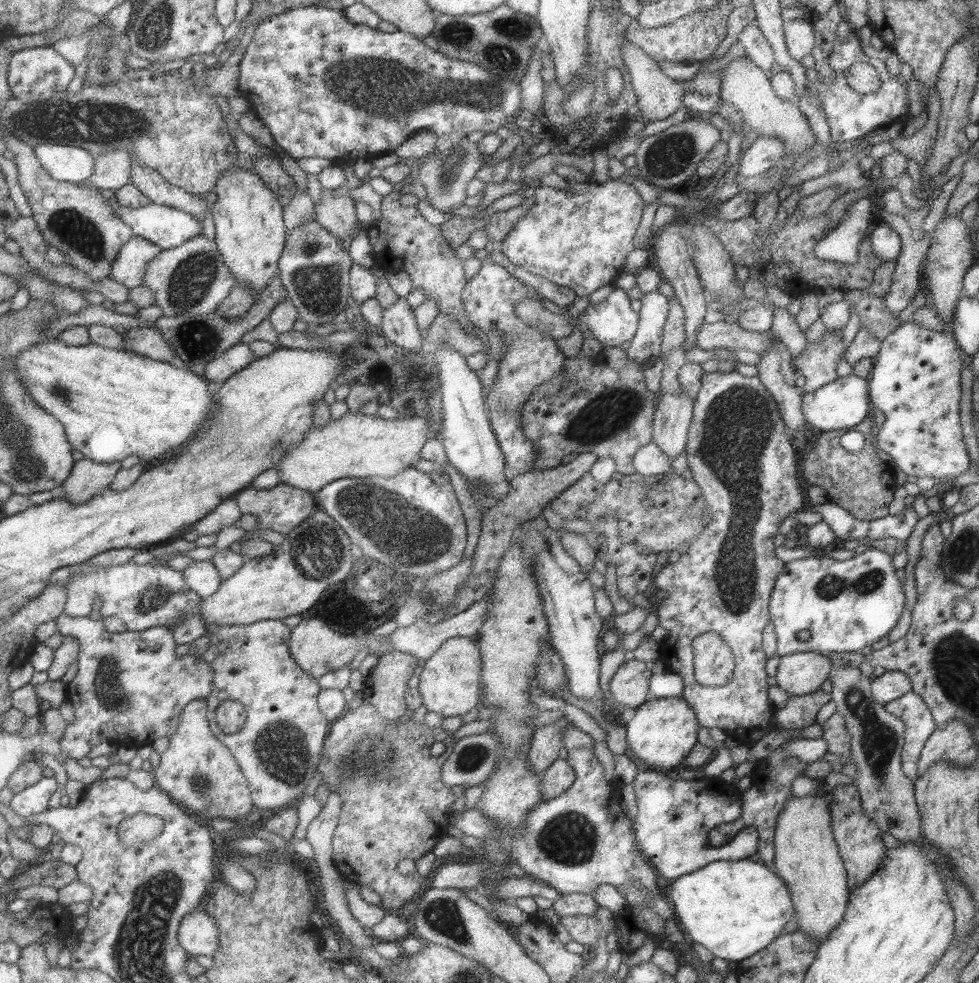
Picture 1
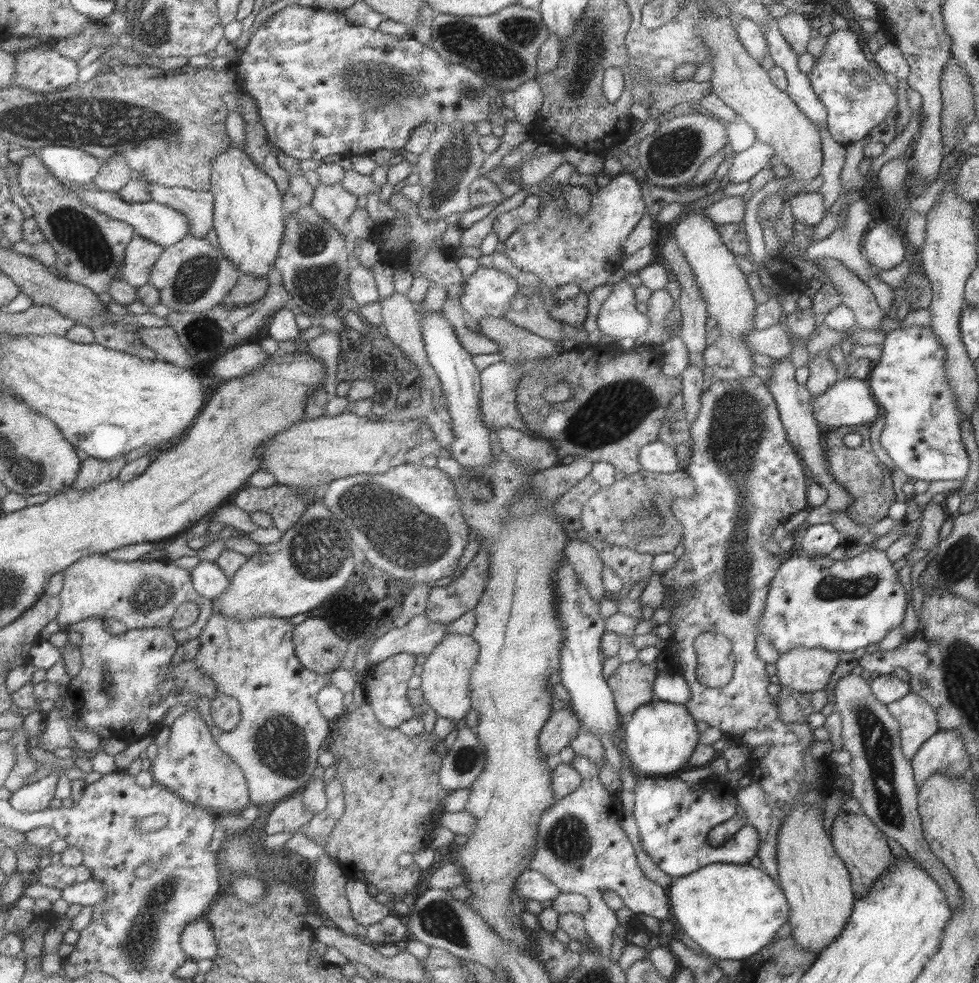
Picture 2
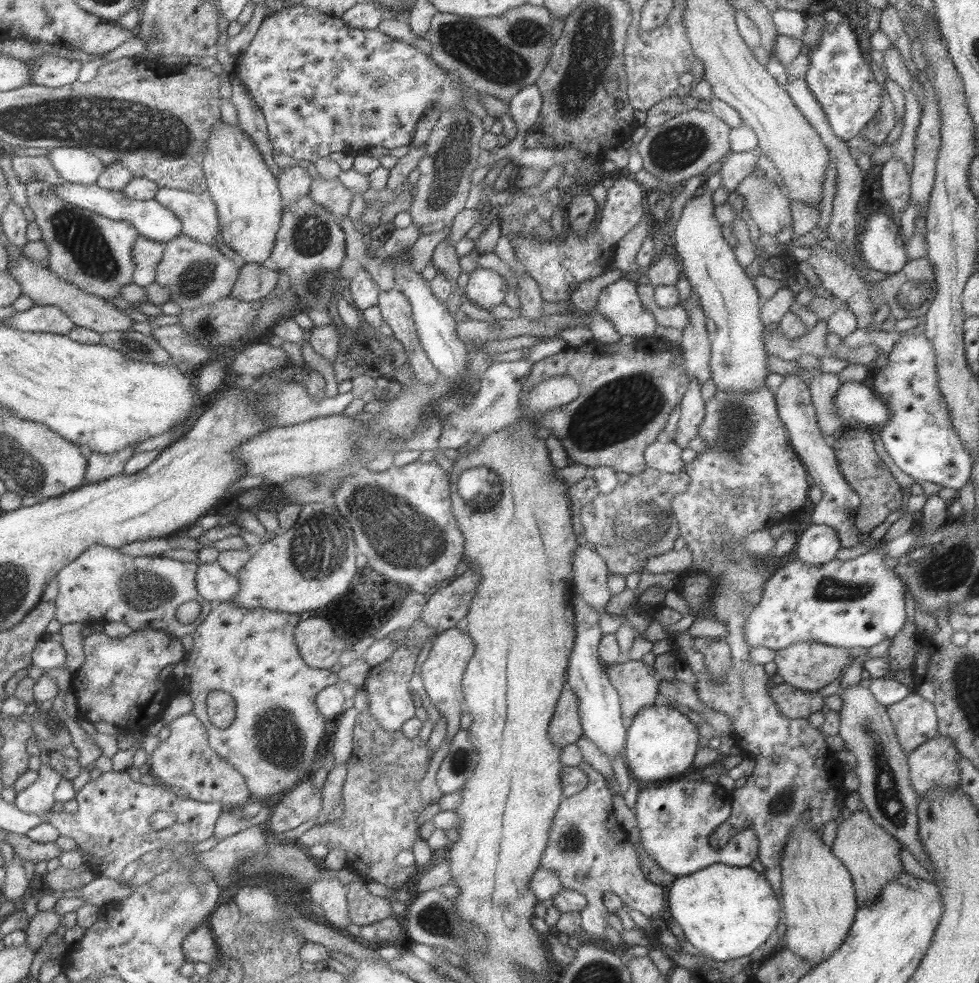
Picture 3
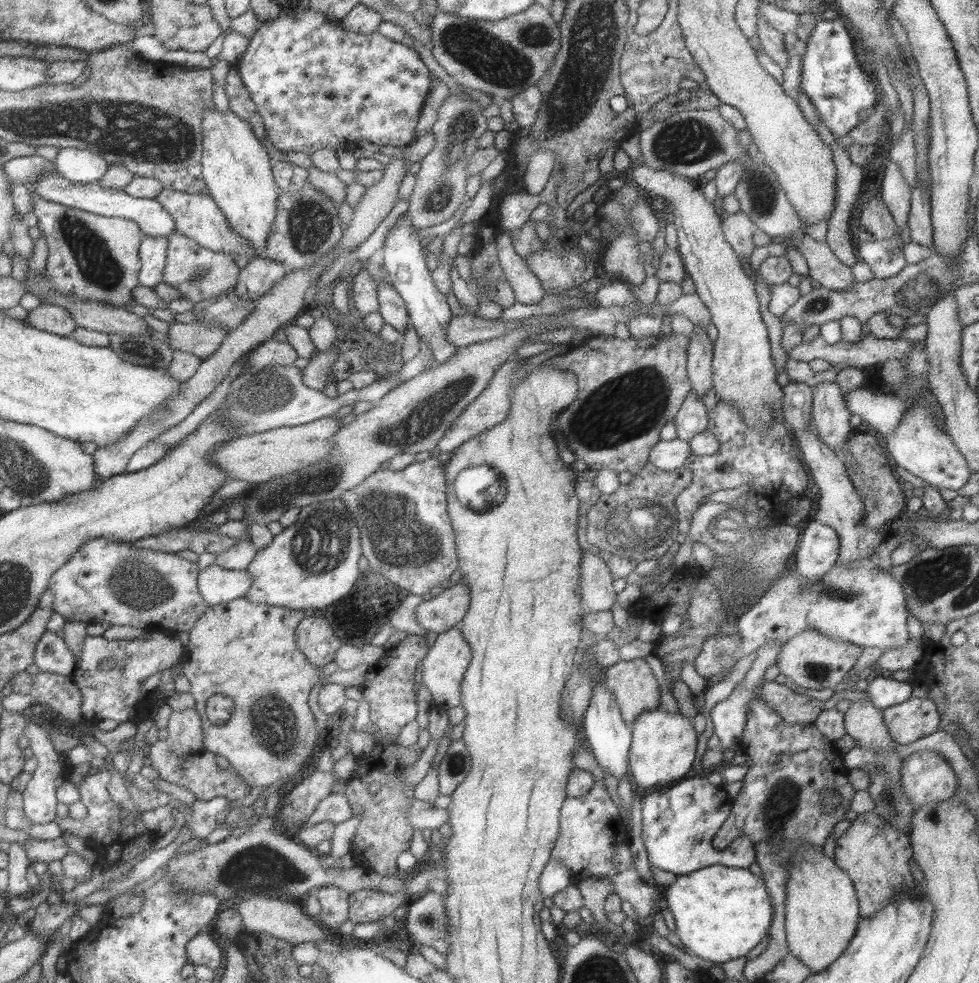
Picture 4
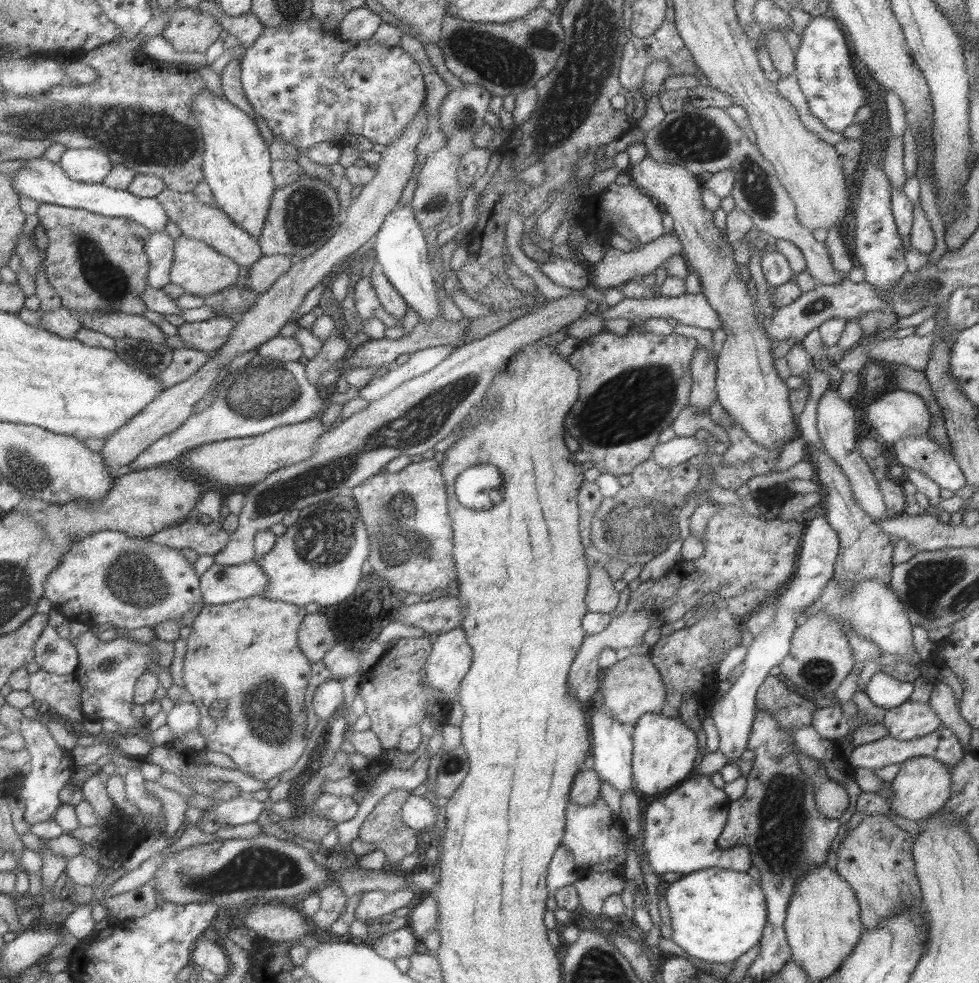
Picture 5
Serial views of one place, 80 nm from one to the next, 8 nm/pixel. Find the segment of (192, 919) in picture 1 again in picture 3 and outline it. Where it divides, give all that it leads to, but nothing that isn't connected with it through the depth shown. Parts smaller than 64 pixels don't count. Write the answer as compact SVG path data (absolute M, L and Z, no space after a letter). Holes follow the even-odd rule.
M204 923L196 926L191 933L187 934L181 945L188 961L213 965L218 958L219 952L215 943L213 936L211 936L211 930Z

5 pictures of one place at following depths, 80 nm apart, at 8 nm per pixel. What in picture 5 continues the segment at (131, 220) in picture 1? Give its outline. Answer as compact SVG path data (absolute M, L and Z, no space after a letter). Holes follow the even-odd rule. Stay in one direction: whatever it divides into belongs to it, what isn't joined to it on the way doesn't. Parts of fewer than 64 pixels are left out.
M45 157L26 160L22 168L13 175L13 186L25 198L39 204L53 204L75 209L86 209L105 217L127 217L139 222L149 233L164 231L168 223L167 212L154 197L140 198L128 190L117 190L105 184L92 184L72 179L61 163L51 162Z

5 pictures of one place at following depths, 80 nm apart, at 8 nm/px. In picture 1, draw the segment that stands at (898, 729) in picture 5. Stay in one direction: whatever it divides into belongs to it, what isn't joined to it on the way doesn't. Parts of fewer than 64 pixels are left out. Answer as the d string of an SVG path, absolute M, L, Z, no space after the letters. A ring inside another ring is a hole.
M909 692L884 705L885 711L903 721L904 746L900 754L901 772L911 780L918 776L917 761L927 738L937 728L923 700Z

